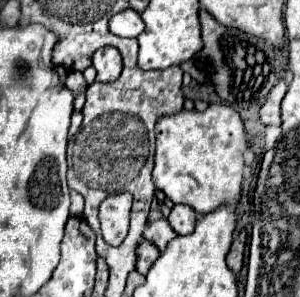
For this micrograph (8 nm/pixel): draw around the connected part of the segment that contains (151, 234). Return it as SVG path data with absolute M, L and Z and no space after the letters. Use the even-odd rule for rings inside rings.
M159 218L159 220L149 220L149 222L147 222L147 226L145 226L145 230L143 230L143 236L145 236L149 242L153 242L159 250L165 250L165 244L167 244L173 236L177 236L177 234L173 232L173 228L169 226L167 220Z

